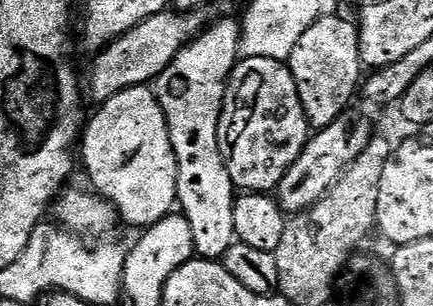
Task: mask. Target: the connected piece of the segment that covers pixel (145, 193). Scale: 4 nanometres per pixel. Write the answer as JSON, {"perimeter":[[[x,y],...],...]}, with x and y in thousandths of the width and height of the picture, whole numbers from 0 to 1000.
{"perimeter":[[[351,281],[305,284],[303,291],[284,291],[284,304],[275,304],[266,317],[256,317],[245,337],[231,340],[222,353],[224,366],[203,379],[201,399],[192,415],[192,438],[182,458],[182,507],[196,516],[196,559],[206,569],[212,621],[233,647],[245,650],[266,686],[270,686],[277,725],[282,732],[300,729],[314,748],[333,748],[358,735],[376,709],[386,709],[409,676],[409,529],[404,526],[404,500],[395,487],[395,448],[386,422],[386,395],[376,356],[367,343],[363,314]]]}

